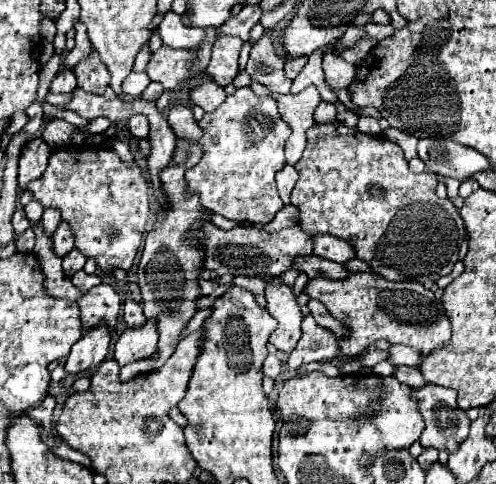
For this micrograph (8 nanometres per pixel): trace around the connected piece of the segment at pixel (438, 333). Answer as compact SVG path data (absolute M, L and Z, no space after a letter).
M351 273L345 281L331 281L323 277L309 279L303 291L307 291L309 299L321 301L335 319L349 327L351 337L337 341L341 355L359 355L379 339L411 345L429 355L435 347L445 345L451 339L451 323L445 317L441 301L437 301L433 291L425 289L425 285L417 281L393 283L377 273Z

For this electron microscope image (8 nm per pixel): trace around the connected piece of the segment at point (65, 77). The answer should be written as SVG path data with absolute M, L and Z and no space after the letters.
M63 69L51 83L51 91L53 93L71 93L77 89L77 79L73 75L73 71Z

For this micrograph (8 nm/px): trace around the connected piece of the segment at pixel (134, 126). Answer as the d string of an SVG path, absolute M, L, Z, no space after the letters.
M133 115L129 119L129 131L135 139L147 139L149 137L149 121L145 115Z

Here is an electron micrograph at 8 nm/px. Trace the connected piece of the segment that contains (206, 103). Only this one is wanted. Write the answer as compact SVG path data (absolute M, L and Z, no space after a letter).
M205 81L203 85L199 85L197 89L193 89L189 93L191 103L203 107L205 111L215 111L223 101L225 101L225 89L213 81Z

